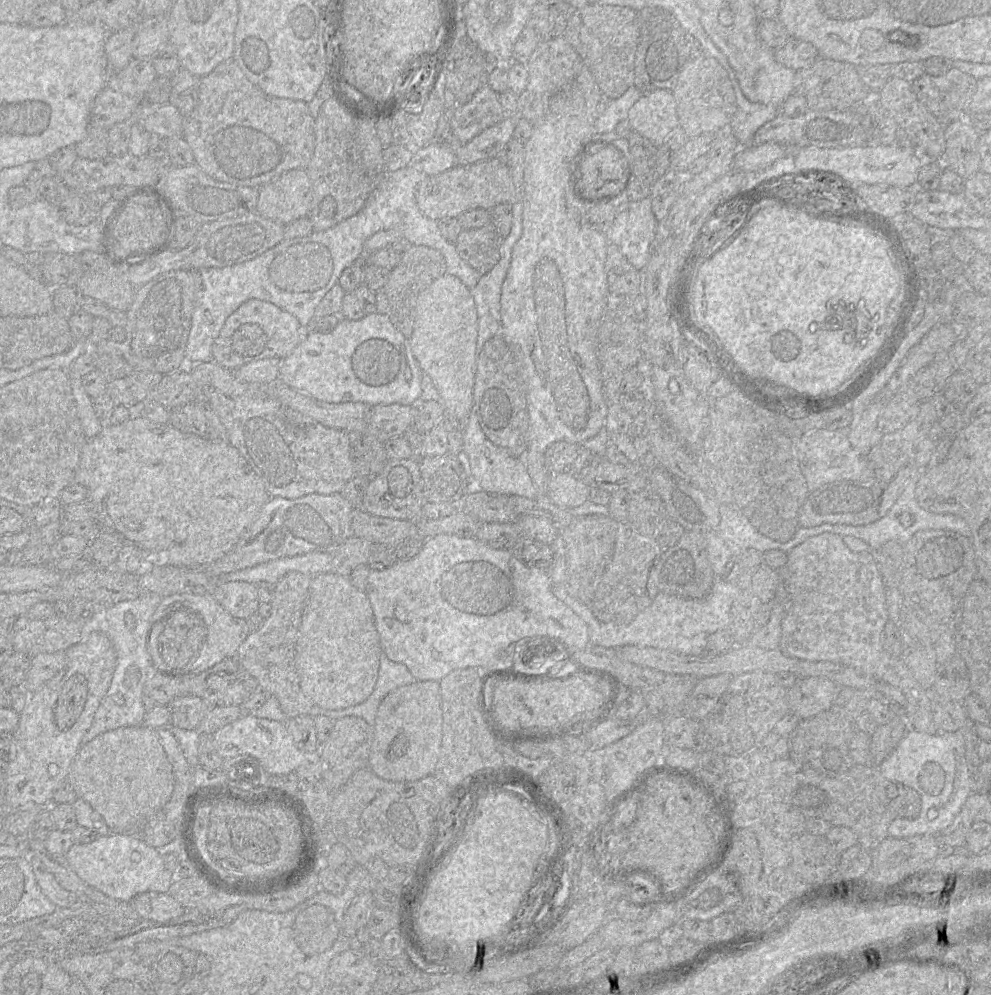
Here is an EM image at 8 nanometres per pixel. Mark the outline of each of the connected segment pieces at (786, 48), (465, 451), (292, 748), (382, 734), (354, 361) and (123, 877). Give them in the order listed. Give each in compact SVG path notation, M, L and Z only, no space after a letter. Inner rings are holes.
M790 39L782 47L774 50L775 60L794 71L811 67L819 58L817 49L810 43Z
M470 413L465 422L463 433L462 456L464 459L463 468L467 476L472 476L480 490L492 495L521 496L525 498L536 498L545 495L539 495L539 491L532 482L524 463L524 457L515 457L507 449L493 444L484 434L475 413Z
M245 713L234 722L225 725L213 735L213 744L217 752L224 759L237 756L250 756L243 765L249 764L242 771L252 774L256 770L264 769L269 775L284 776L294 772L297 768L304 768L314 775L322 773L322 758L319 751L305 752L298 748L287 725L280 721L259 718L251 713Z
M416 681L390 692L380 703L368 768L392 782L412 782L434 773L440 757L443 711L440 681Z
M379 313L366 314L360 320L341 318L330 333L307 331L295 350L282 359L279 381L306 393L319 401L328 403L361 402L368 406L401 404L415 406L420 402L423 371L414 358L409 339L390 321Z
M110 833L99 836L87 844L74 844L65 858L84 883L123 902L130 902L146 892L168 893L175 879L166 869L158 849L148 845L140 835Z

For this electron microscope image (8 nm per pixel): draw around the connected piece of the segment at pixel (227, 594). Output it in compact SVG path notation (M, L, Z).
M244 581L218 585L213 596L229 614L245 620L253 615L260 605L257 586Z

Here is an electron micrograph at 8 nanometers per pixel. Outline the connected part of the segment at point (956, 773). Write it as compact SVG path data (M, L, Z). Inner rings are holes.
M912 729L878 769L884 778L915 790L921 798L917 818L898 817L891 822L888 836L892 838L939 834L953 823L965 801L974 791L974 779L968 770L965 743L960 731L931 735Z

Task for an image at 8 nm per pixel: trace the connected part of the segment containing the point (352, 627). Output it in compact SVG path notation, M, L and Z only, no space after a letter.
M336 573L312 576L295 646L295 669L303 693L319 707L341 710L363 703L372 694L378 679L381 645L368 596L354 587L349 578Z

